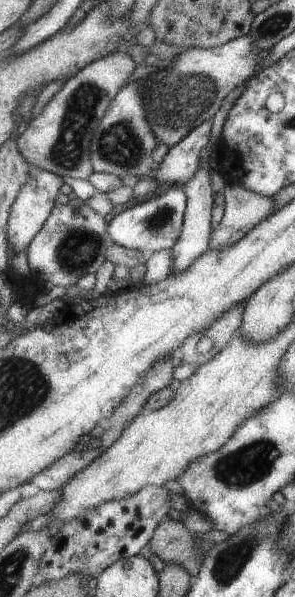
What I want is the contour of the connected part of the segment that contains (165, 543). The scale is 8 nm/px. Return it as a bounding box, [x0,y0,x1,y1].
[150,517,215,576]

